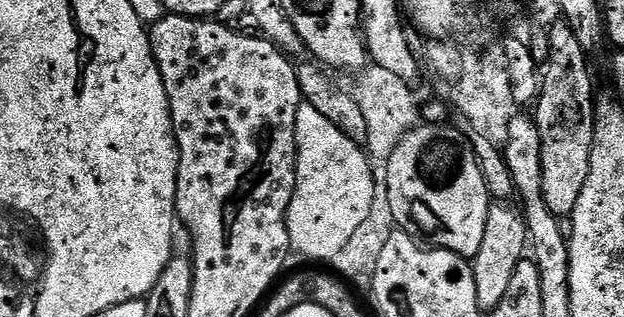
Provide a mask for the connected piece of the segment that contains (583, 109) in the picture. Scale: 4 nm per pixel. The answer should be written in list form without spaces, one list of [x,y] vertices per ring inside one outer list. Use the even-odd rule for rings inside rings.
[[[560,19],[548,28],[549,58],[543,61],[543,80],[540,82],[540,94],[535,101],[535,120],[539,127],[541,140],[541,166],[543,167],[543,199],[549,210],[558,219],[572,218],[575,203],[579,203],[579,195],[583,195],[583,183],[587,183],[589,164],[591,163],[591,147],[593,146],[593,110],[595,108],[595,92],[593,93],[593,77],[589,74],[587,51],[575,39],[575,31],[568,22]]]

